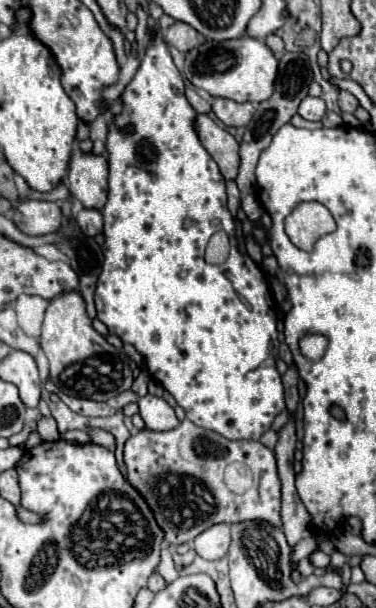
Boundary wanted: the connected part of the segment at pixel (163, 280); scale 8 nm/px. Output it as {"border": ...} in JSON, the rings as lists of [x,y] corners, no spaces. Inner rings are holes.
{"border":[[[152,30],[152,32],[154,32],[154,38],[148,44],[146,56],[142,58],[136,76],[132,78],[132,82],[122,92],[122,112],[112,118],[112,124],[108,128],[106,150],[108,150],[108,172],[110,174],[108,174],[108,202],[102,208],[102,216],[104,216],[104,230],[102,230],[104,232],[104,244],[102,244],[104,266],[102,266],[102,274],[98,278],[98,284],[96,284],[98,320],[108,326],[110,334],[116,334],[118,338],[122,338],[122,342],[132,344],[144,356],[152,378],[156,382],[160,382],[160,386],[174,396],[174,400],[184,408],[188,420],[192,420],[196,426],[214,430],[228,440],[244,440],[244,438],[260,440],[260,436],[266,430],[270,430],[270,424],[276,418],[276,414],[280,414],[284,410],[284,388],[282,388],[282,380],[280,380],[280,374],[276,370],[276,364],[274,364],[276,358],[278,358],[280,344],[277,330],[276,302],[270,290],[268,290],[268,282],[266,282],[264,274],[260,272],[258,264],[248,254],[242,254],[238,250],[236,230],[234,230],[232,214],[230,214],[228,202],[226,202],[226,180],[220,174],[212,156],[204,150],[204,146],[200,146],[200,138],[196,138],[196,110],[186,100],[184,80],[182,80],[178,68],[172,62],[172,56],[166,48],[166,42],[162,40],[160,30]],[[218,230],[224,230],[232,236],[230,238],[231,249],[228,260],[220,266],[214,266],[214,264],[208,264],[204,260],[204,250],[206,250],[206,244],[208,244],[210,236]]]}

